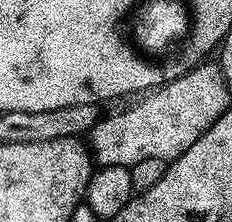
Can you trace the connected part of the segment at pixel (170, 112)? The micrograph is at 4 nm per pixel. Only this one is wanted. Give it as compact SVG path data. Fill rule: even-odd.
M196 68L137 100L140 101L133 108L97 120L87 133L86 144L97 165L130 166L142 162L142 158L162 158L171 162L190 150L208 129L208 120L204 120L204 84L196 84Z

